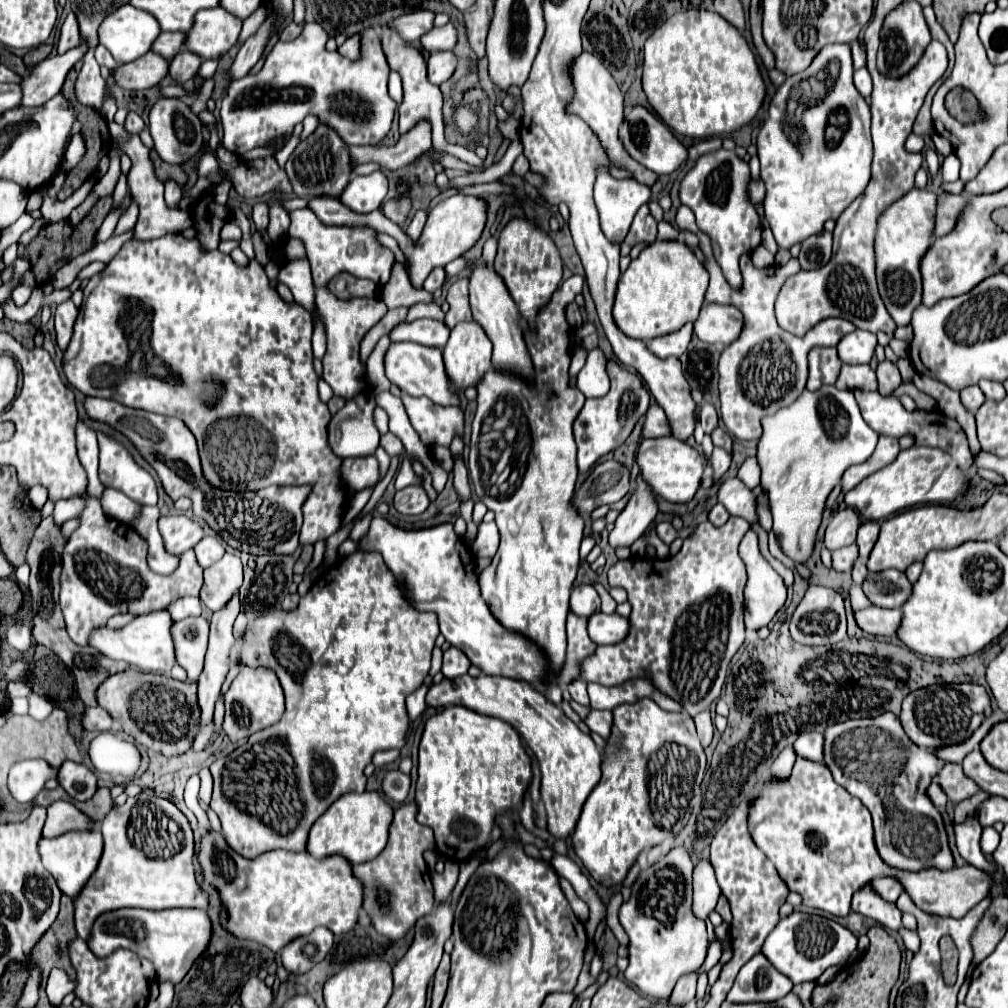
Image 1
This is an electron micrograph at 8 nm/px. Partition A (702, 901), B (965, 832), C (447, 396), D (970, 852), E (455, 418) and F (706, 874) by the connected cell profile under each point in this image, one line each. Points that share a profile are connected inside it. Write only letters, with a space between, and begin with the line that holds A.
A F
B D
C
E

